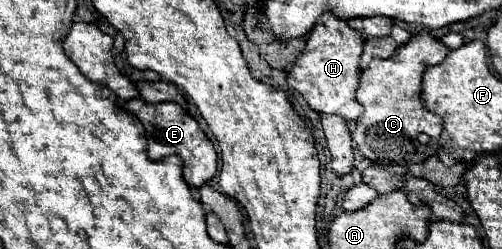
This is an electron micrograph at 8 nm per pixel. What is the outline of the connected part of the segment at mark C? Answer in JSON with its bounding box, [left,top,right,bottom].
[352,33,448,165]

